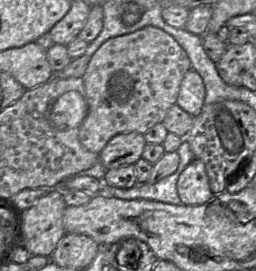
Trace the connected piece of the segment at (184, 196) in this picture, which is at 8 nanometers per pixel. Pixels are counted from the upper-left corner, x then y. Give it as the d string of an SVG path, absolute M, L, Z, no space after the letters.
M195 158L182 171L177 181L177 191L184 205L201 205L214 196L205 165L200 159Z

